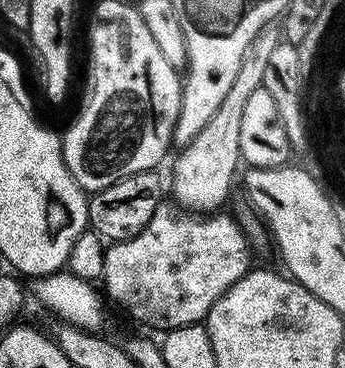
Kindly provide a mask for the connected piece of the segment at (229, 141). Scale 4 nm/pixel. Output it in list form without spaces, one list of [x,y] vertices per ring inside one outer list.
[[[273,23],[260,32],[250,43],[246,55],[242,59],[242,67],[238,67],[238,76],[230,91],[226,91],[226,99],[222,99],[222,107],[214,111],[214,119],[194,135],[190,144],[179,150],[176,162],[172,165],[172,193],[175,204],[185,211],[197,215],[208,215],[219,210],[220,205],[228,197],[232,189],[232,180],[237,180],[238,170],[241,168],[240,148],[238,135],[242,131],[242,110],[250,99],[253,91],[258,91],[264,84],[266,62],[270,59],[274,47],[278,47],[282,40],[282,29],[279,24]]]

